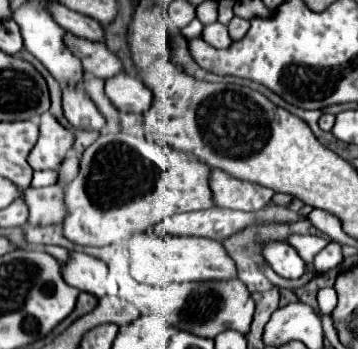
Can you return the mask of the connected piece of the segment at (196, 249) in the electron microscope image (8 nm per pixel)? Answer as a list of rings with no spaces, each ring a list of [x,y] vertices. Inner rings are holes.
[[[137,234],[129,242],[131,252],[131,276],[143,284],[165,282],[225,282],[237,278],[237,266],[229,258],[221,242],[201,238],[177,238],[177,236],[153,236]]]

